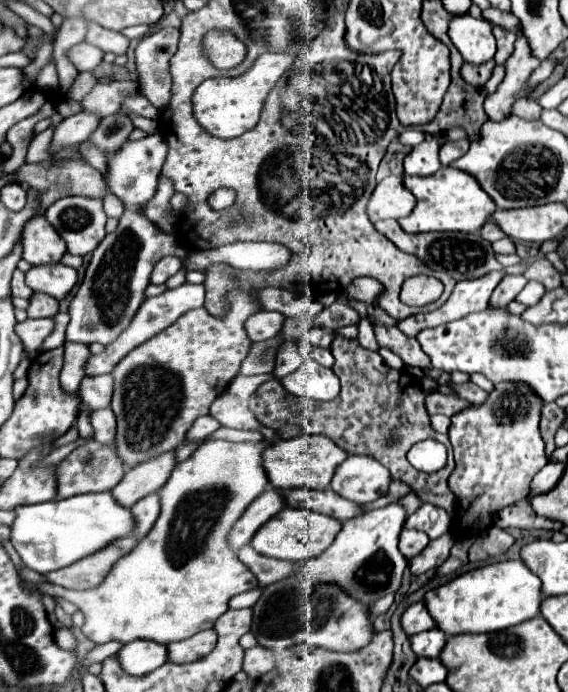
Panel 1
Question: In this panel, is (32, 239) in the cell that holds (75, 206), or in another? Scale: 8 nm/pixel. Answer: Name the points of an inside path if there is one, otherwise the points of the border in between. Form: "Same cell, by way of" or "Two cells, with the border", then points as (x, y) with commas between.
Two cells, with the border (45, 216), (47, 221), (53, 225), (55, 231), (65, 240), (68, 252)

